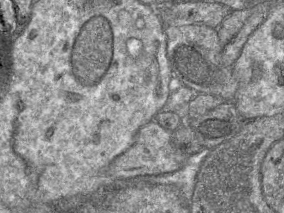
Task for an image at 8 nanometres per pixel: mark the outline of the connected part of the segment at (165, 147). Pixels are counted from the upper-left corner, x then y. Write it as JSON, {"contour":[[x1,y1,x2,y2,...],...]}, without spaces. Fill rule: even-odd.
{"contour":[[155,121,147,123,138,131,133,144,109,165,109,180,136,181,142,177,171,173,181,168,188,156,173,144,172,136,171,131]]}

